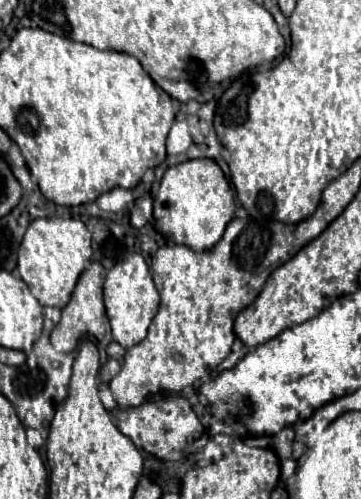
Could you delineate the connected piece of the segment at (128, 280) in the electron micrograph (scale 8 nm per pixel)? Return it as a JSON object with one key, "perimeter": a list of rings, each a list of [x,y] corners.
{"perimeter":[[[132,254],[108,270],[106,280],[104,280],[104,304],[108,310],[114,340],[120,346],[130,348],[148,336],[152,318],[160,308],[160,294],[154,286],[148,264],[144,262],[140,254]]]}

